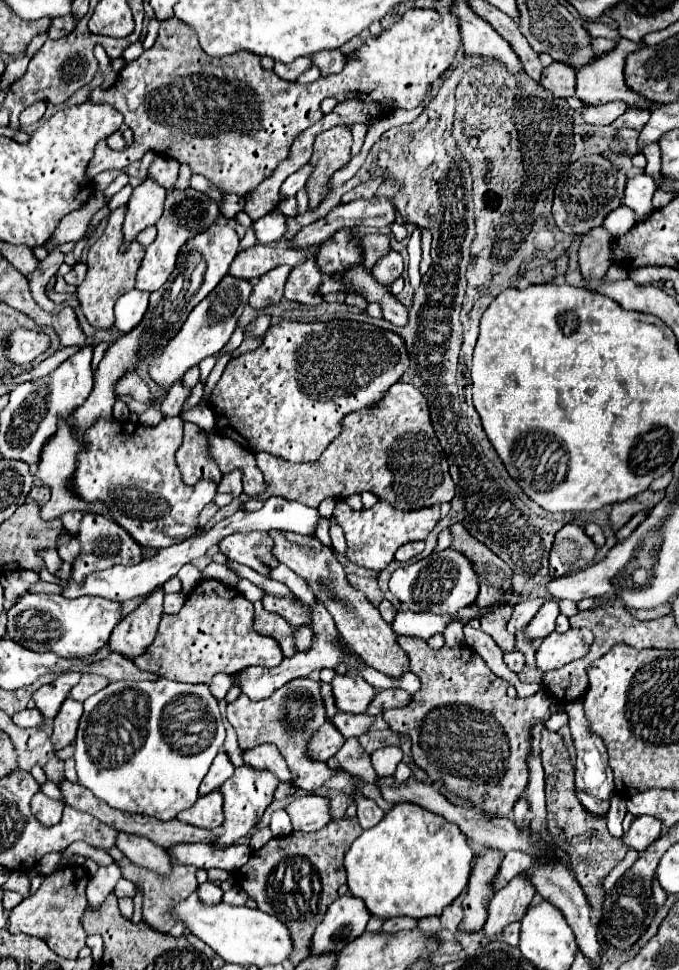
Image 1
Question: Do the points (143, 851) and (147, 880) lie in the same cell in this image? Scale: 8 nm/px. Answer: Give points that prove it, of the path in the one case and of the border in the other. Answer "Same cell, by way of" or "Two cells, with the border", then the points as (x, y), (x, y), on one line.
Two cells, with the border (125, 858), (130, 859), (135, 865), (140, 866), (140, 868), (153, 870), (153, 873), (162, 874), (163, 877), (166, 877), (173, 870), (172, 860)

